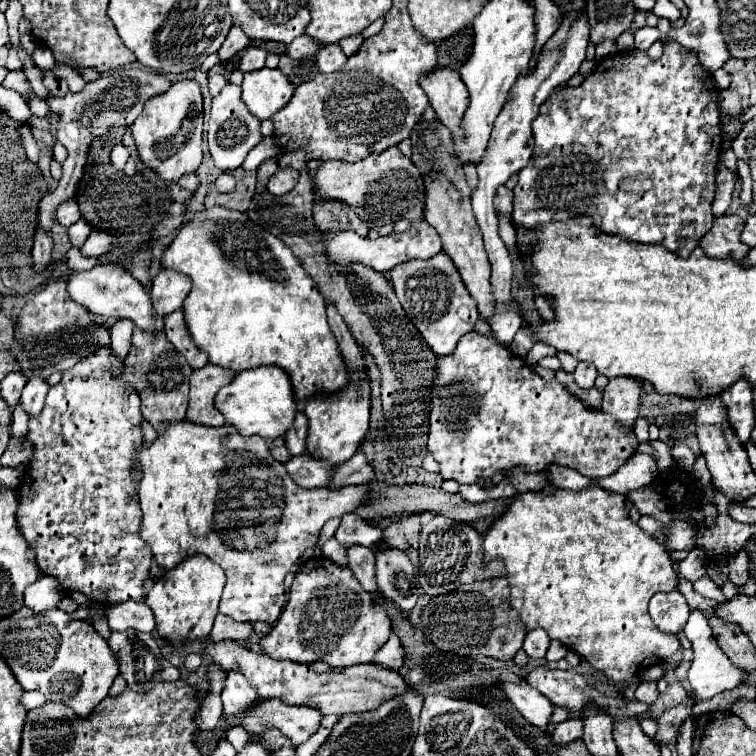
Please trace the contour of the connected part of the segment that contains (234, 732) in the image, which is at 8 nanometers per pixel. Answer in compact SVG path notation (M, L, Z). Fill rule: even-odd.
M235 726L227 730L227 740L235 747L237 753L243 749L249 739L249 732L241 726Z

